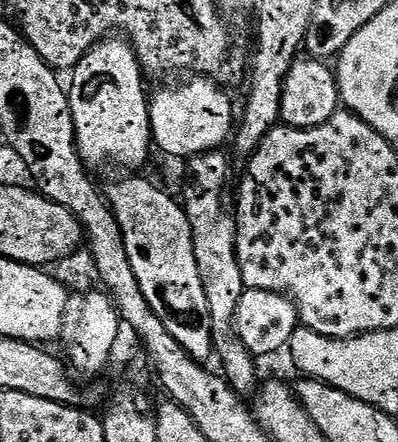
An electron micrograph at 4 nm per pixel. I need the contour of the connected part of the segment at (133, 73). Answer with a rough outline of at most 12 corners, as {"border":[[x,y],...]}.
{"border":[[123,38],[70,73],[87,166],[139,170],[153,152],[145,73]]}

